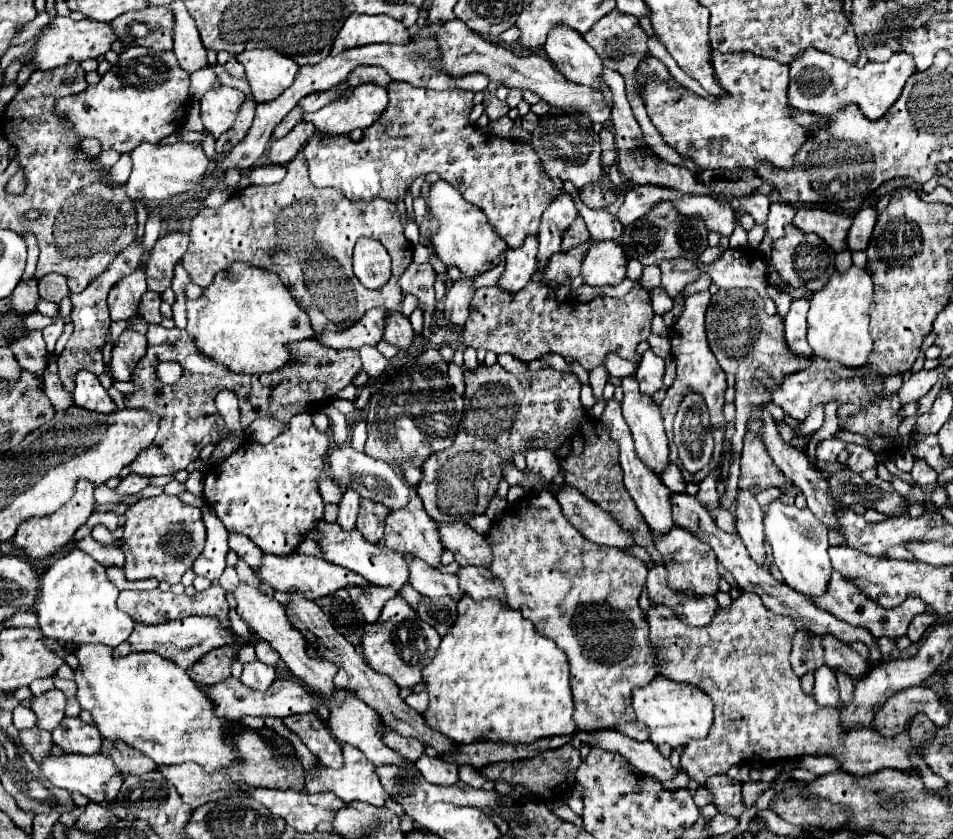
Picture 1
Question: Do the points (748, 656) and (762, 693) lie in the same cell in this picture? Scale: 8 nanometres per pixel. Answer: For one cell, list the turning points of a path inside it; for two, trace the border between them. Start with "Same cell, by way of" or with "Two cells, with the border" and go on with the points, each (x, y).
Same cell, by way of (762, 673)

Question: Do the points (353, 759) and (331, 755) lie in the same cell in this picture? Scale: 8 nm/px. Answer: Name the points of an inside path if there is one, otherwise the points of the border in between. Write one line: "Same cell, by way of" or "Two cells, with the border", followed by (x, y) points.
Two cells, with the border (322, 764), (324, 764), (326, 767), (336, 769), (342, 767), (342, 745)

